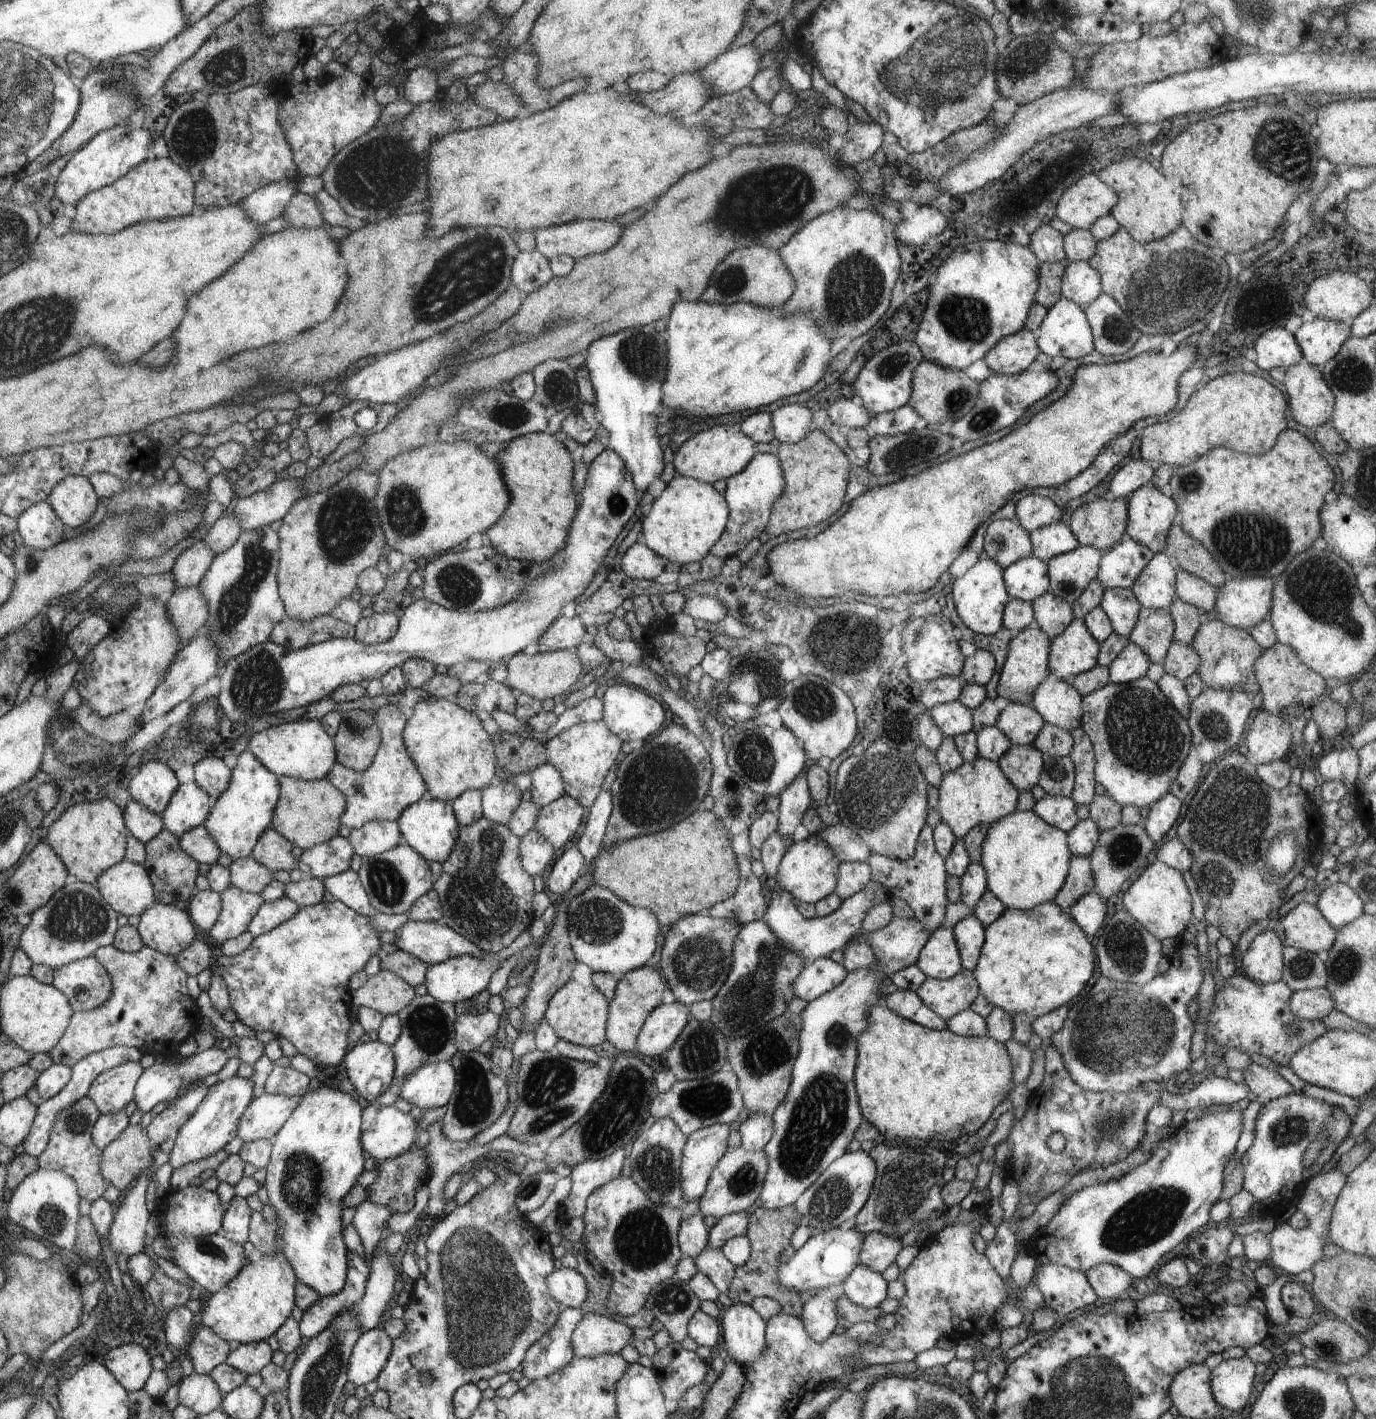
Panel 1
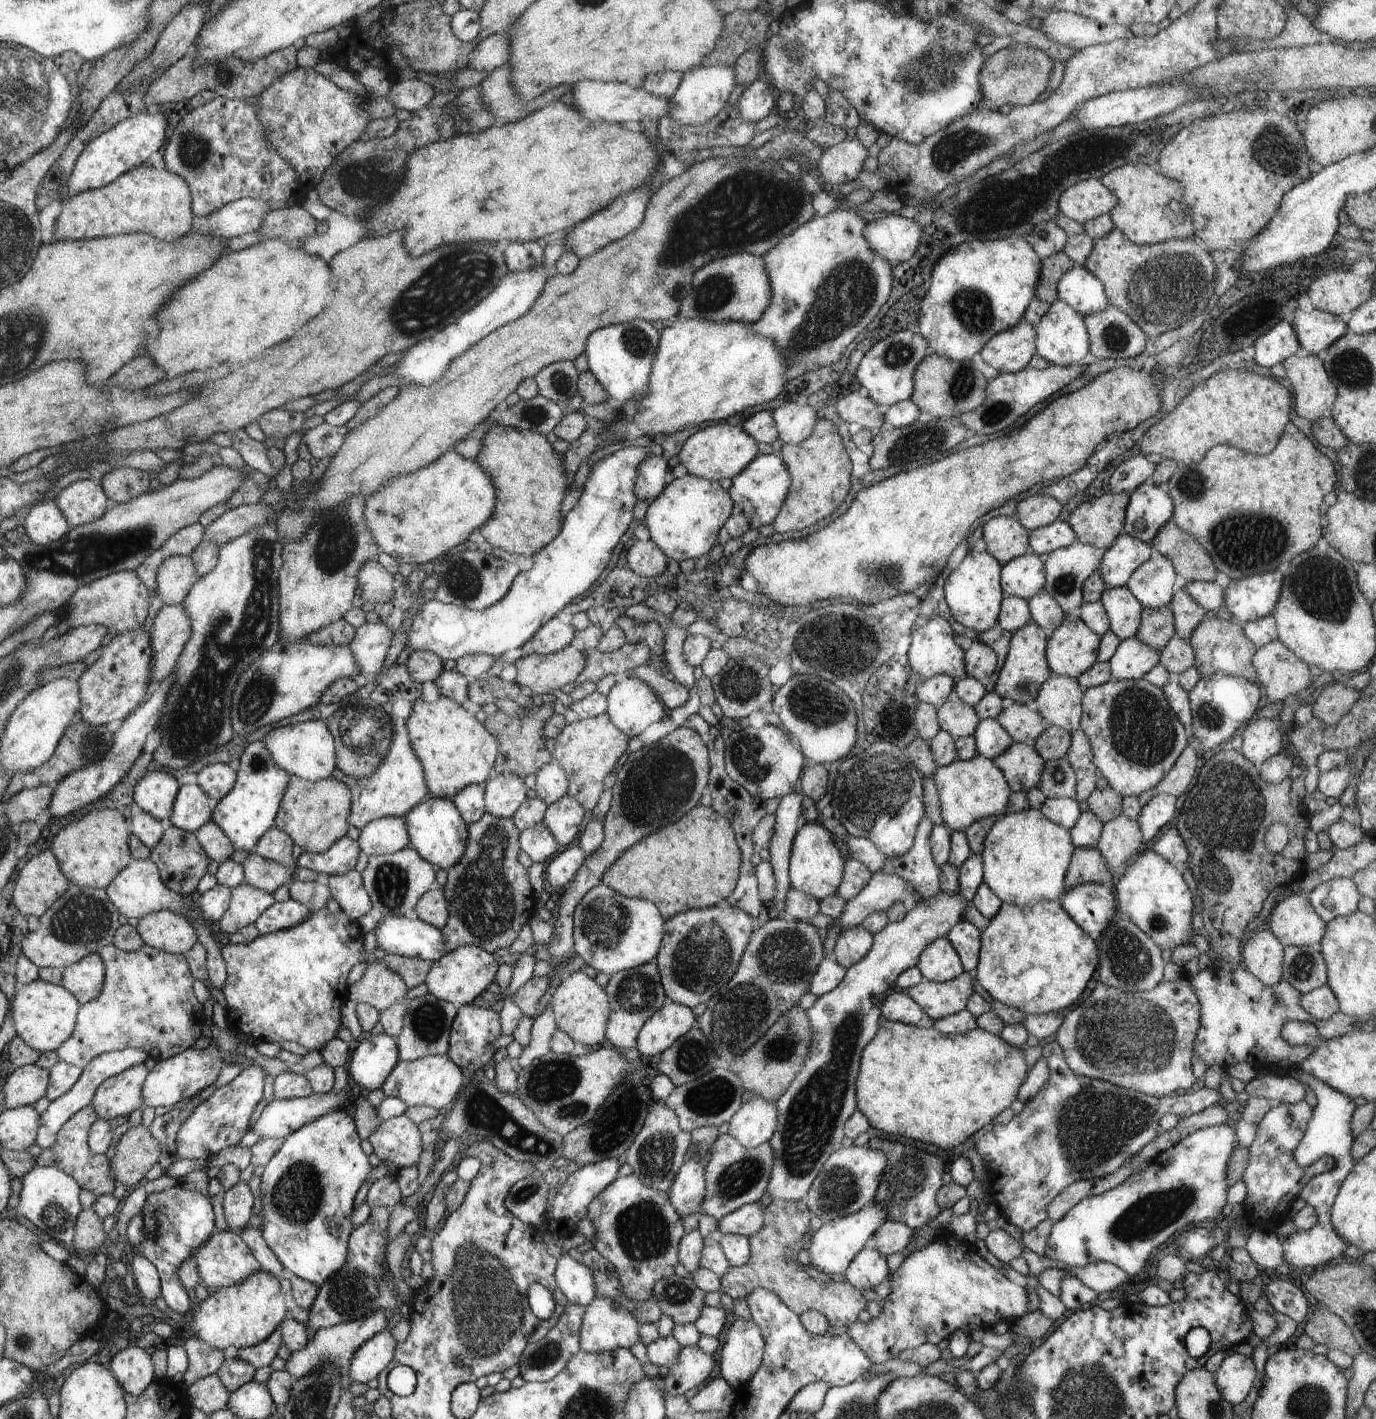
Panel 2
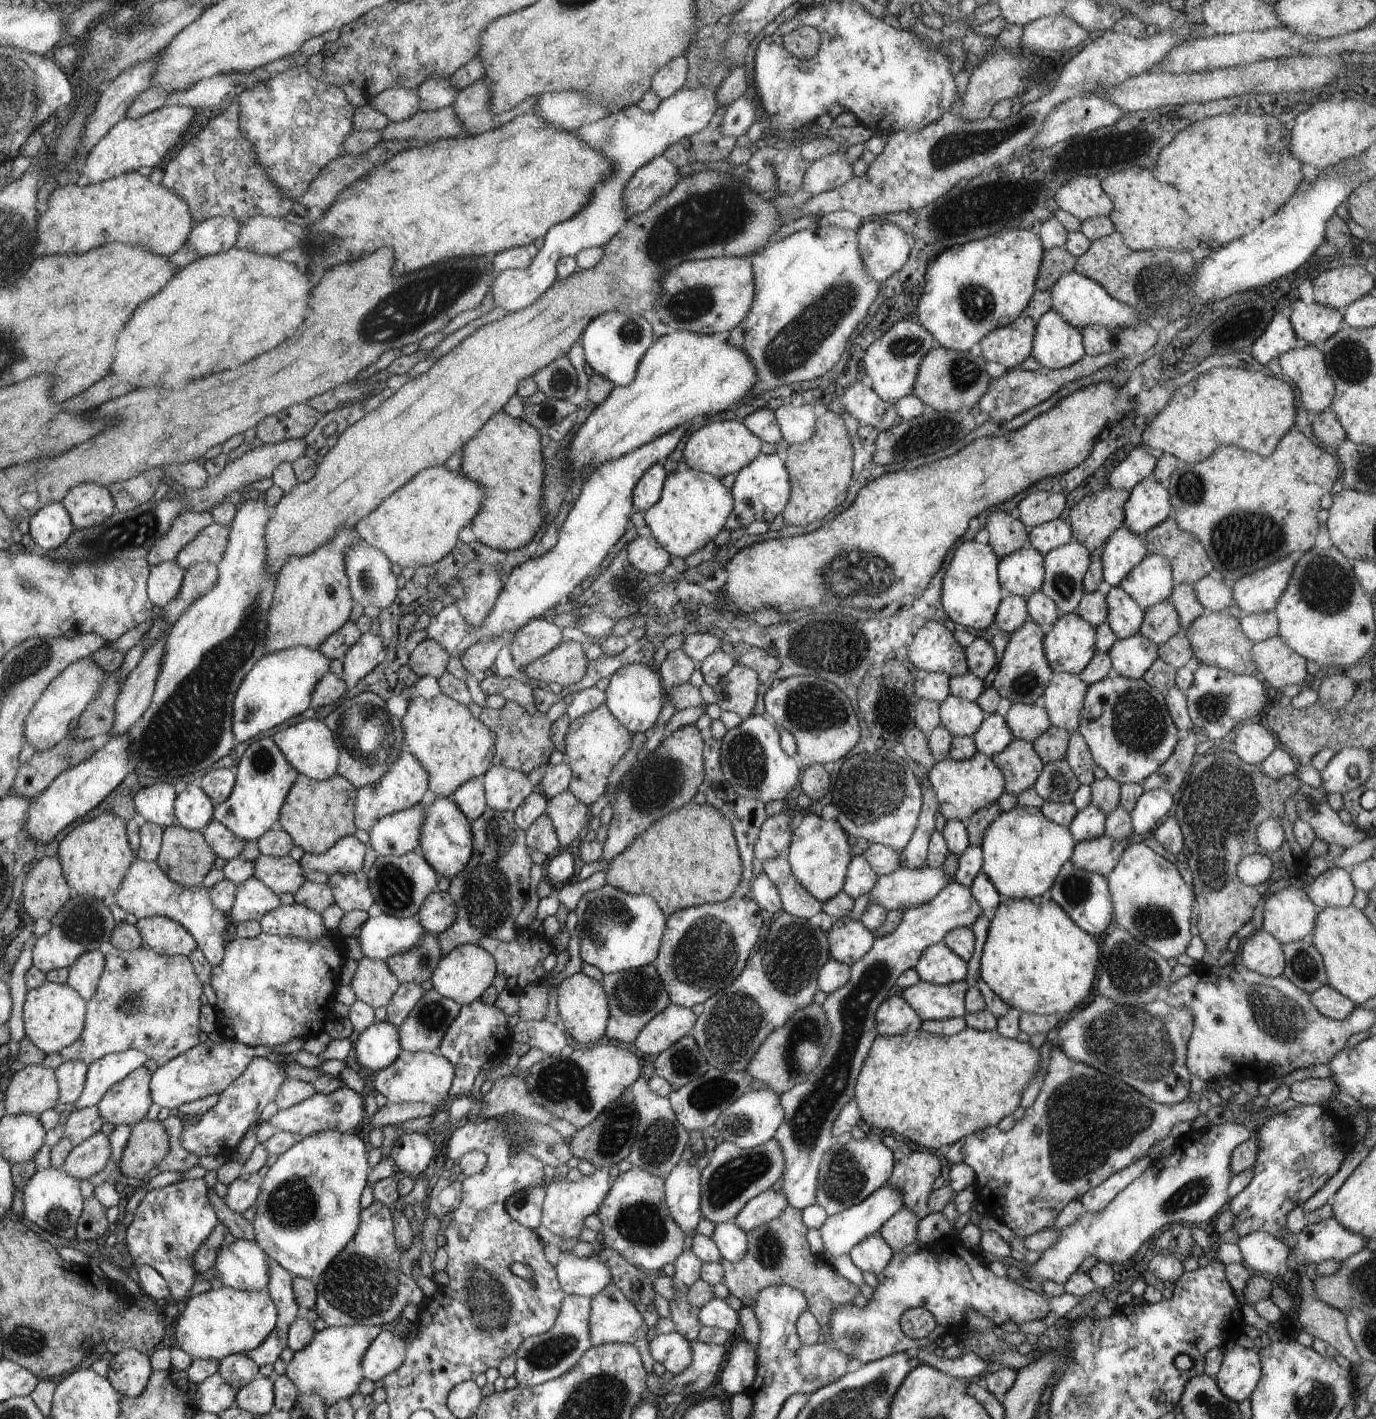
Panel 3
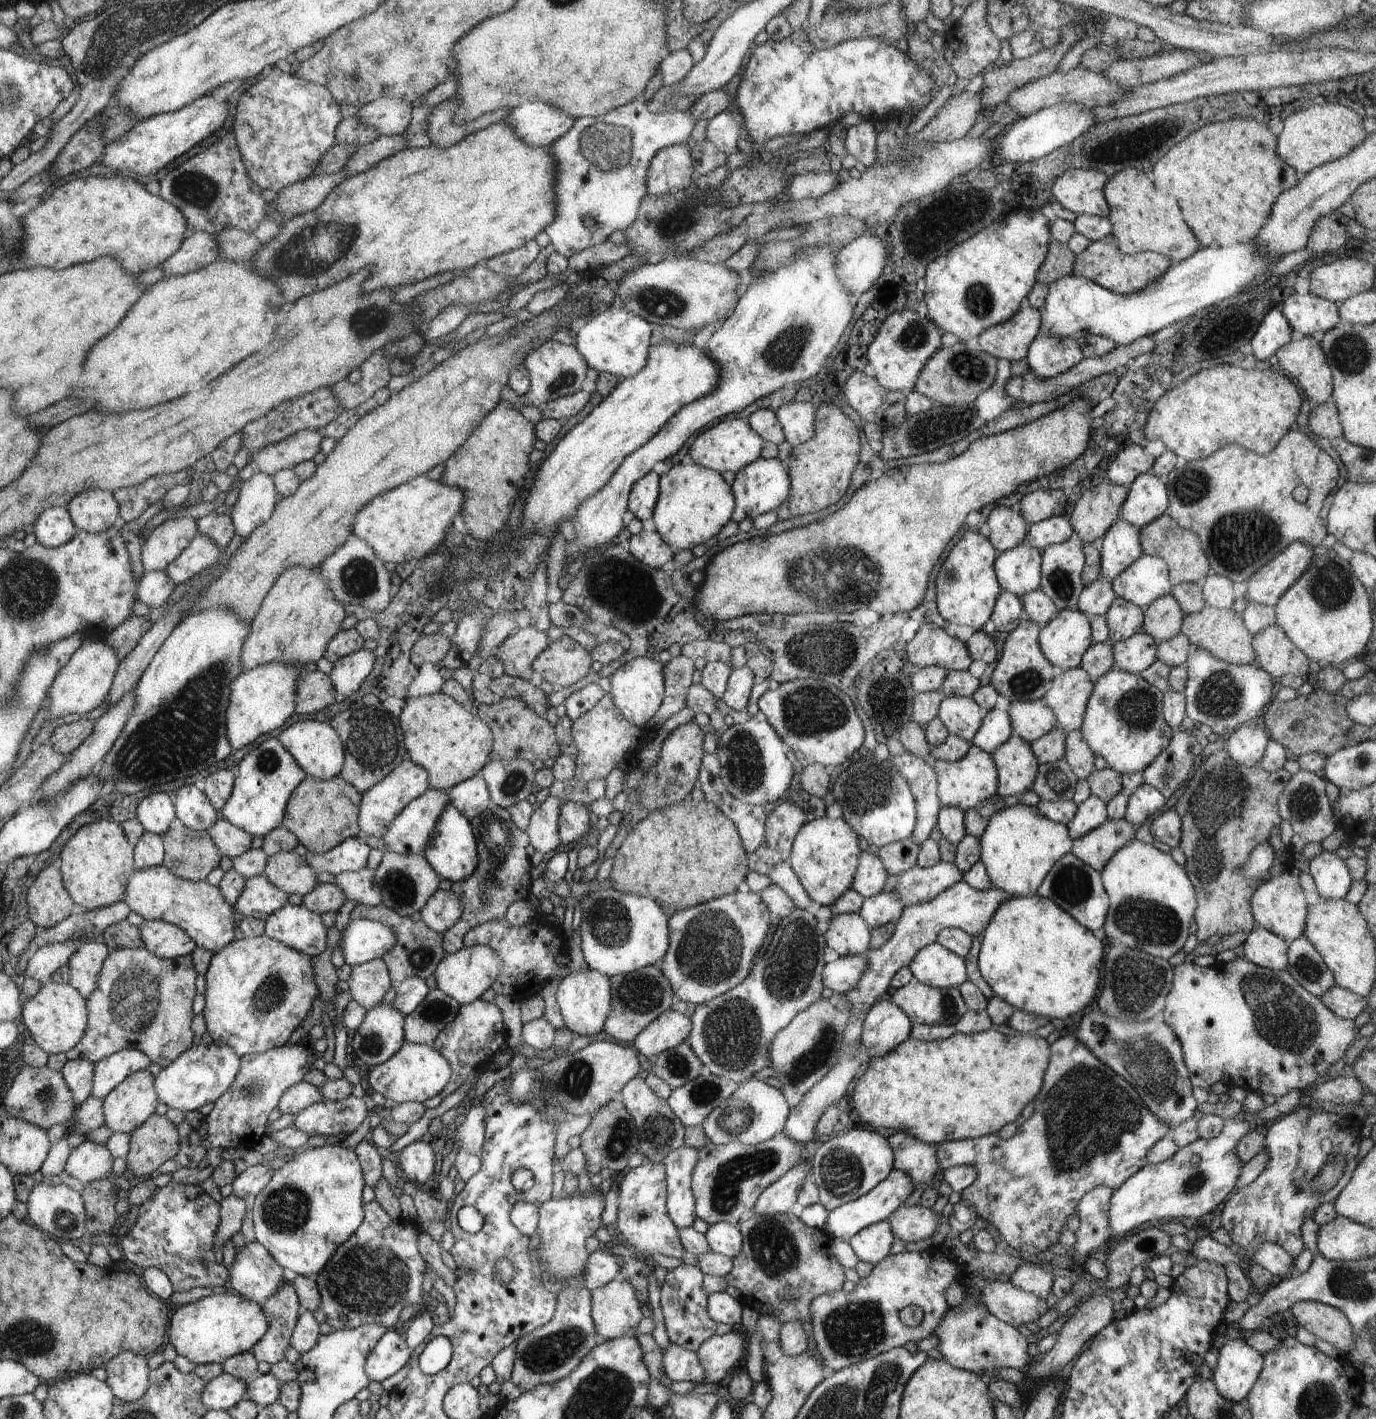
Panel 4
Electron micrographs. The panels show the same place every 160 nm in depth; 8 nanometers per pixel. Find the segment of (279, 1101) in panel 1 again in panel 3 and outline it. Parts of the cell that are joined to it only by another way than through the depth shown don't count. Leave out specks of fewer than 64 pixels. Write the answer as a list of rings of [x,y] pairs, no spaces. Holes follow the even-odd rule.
[[[346,1085],[334,1093],[314,1093],[313,1097],[307,1098],[304,1102],[294,1105],[289,1109],[279,1109],[278,1113],[268,1122],[273,1124],[277,1130],[296,1133],[303,1137],[309,1137],[322,1131],[332,1129],[344,1132],[342,1128],[354,1128],[364,1118],[364,1098],[360,1093],[352,1092]]]

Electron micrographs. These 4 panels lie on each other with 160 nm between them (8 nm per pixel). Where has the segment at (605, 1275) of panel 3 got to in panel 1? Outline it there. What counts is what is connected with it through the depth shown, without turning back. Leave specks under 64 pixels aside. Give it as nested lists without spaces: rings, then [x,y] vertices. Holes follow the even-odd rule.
[[[563,1267],[549,1274],[547,1278],[550,1294],[561,1306],[581,1307],[588,1298],[585,1278],[576,1270]]]

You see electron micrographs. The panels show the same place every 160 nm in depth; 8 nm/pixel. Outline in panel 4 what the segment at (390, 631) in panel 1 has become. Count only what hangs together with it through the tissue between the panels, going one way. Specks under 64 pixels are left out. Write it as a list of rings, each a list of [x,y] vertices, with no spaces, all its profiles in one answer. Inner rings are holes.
[[[362,649],[334,663],[328,678],[334,687],[338,702],[344,702],[350,696],[354,698],[360,685],[372,672],[375,660],[373,651]]]

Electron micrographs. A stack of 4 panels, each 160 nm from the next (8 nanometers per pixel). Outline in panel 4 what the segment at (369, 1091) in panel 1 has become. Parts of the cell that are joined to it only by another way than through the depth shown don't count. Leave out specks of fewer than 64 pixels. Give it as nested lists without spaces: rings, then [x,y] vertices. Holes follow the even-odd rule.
[[[394,1005],[373,1006],[355,1030],[351,1050],[370,1067],[393,1057],[406,1043],[405,1016]]]

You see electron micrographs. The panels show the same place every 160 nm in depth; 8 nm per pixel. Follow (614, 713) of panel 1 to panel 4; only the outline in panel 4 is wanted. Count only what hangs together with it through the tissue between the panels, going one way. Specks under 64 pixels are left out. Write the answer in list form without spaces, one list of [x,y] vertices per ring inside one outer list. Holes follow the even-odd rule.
[[[636,657],[612,673],[609,693],[623,716],[639,727],[643,727],[652,720],[660,712],[660,706],[664,704],[662,698],[665,698],[665,676],[662,676],[662,670],[665,670],[665,666],[662,666],[658,660],[652,660],[650,657]]]

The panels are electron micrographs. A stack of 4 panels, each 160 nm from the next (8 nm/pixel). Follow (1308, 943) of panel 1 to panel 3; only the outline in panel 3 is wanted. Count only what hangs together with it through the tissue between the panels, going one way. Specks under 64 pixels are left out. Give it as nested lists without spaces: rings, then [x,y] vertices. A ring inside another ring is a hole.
[[[1288,885],[1264,899],[1263,929],[1269,932],[1282,945],[1302,940],[1311,935],[1320,909],[1308,898],[1306,891],[1296,885]]]

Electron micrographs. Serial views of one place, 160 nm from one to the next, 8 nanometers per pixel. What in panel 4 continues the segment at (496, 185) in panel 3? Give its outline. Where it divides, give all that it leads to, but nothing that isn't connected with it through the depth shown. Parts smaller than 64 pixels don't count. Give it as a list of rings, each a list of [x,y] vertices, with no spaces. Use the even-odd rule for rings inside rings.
[[[494,123],[492,126],[487,126],[486,130],[479,130],[476,134],[469,134],[460,142],[448,148],[437,147],[430,145],[429,147],[412,147],[411,149],[402,149],[396,154],[385,158],[375,164],[372,168],[361,172],[354,176],[348,176],[342,179],[334,188],[333,192],[322,201],[322,204],[317,209],[306,211],[300,216],[296,215],[290,220],[284,220],[280,223],[281,230],[270,240],[264,243],[259,251],[256,251],[251,260],[248,261],[251,267],[259,275],[270,279],[272,282],[278,282],[280,290],[282,286],[286,286],[286,302],[294,302],[300,298],[300,294],[310,294],[314,290],[322,290],[326,286],[332,286],[340,280],[344,280],[346,276],[350,276],[352,272],[358,272],[366,266],[372,266],[370,276],[364,282],[364,292],[374,292],[380,288],[394,288],[406,286],[407,284],[416,284],[425,278],[430,278],[434,274],[441,272],[450,272],[450,270],[469,271],[474,268],[480,260],[488,260],[496,257],[499,254],[520,248],[528,241],[532,241],[535,236],[545,228],[552,224],[554,217],[557,214],[555,206],[555,194],[553,184],[555,183],[555,159],[551,156],[548,147],[536,147],[526,144],[521,138],[514,134],[514,131],[506,123]]]

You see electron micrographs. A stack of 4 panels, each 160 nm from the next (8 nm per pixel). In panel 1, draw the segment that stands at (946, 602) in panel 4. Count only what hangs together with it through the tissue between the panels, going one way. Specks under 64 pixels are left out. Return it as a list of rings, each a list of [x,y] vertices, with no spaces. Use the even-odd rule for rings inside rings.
[[[990,557],[978,559],[963,575],[955,578],[952,596],[962,622],[981,635],[993,635],[1000,630],[1004,607],[1011,599],[1003,579],[1003,568]]]

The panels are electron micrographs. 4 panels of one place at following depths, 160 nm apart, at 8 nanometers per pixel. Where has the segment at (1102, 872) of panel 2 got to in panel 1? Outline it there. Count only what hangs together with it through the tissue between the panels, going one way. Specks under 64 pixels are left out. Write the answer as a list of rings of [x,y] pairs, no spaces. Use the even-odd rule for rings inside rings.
[[[1072,855],[1069,871],[1054,902],[1060,908],[1070,908],[1078,899],[1094,890],[1095,880],[1089,856]]]

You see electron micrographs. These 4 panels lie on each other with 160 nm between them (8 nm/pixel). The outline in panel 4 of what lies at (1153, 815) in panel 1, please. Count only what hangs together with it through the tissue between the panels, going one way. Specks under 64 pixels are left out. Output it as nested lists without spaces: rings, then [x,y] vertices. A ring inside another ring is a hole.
[[[1143,782],[1132,794],[1130,794],[1125,810],[1125,819],[1138,827],[1147,819],[1150,814],[1163,808],[1164,804],[1169,802],[1162,793]]]

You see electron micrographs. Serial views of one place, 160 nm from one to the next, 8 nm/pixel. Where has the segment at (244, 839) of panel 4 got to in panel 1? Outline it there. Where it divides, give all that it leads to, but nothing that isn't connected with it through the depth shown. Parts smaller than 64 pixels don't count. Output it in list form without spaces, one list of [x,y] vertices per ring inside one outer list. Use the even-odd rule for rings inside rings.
[[[204,824],[184,833],[180,839],[183,850],[186,850],[198,862],[213,865],[217,863],[216,860],[222,854],[222,850],[219,849],[217,842],[210,834],[210,830]]]

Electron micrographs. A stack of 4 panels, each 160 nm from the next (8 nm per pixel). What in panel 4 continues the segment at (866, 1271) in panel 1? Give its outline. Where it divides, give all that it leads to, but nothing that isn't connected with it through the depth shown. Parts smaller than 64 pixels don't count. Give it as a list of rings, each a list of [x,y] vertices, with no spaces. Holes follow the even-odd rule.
[[[888,1219],[871,1224],[849,1238],[849,1244],[860,1261],[878,1264],[890,1254],[895,1234]]]

